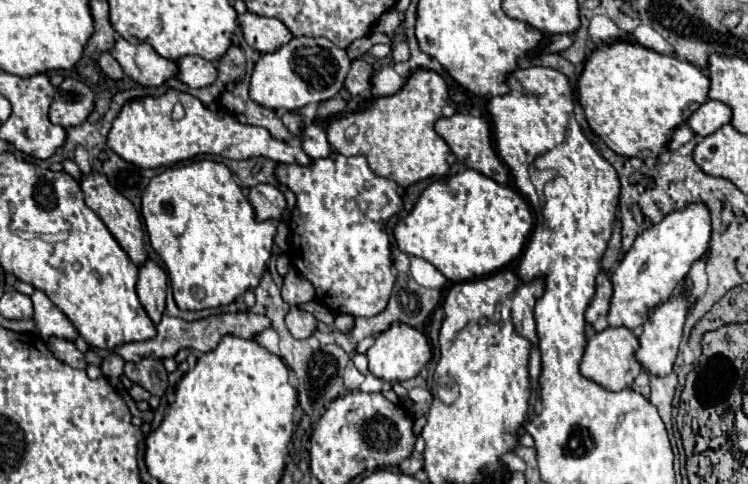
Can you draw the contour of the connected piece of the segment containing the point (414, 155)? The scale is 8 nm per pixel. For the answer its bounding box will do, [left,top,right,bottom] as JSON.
[327,69,449,187]

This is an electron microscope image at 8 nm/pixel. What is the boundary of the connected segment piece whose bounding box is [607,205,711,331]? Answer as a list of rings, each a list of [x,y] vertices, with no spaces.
[[[689,205],[683,211],[669,213],[661,223],[645,229],[611,273],[613,297],[609,307],[609,327],[637,329],[657,305],[663,305],[685,279],[691,265],[701,259],[709,247],[711,219],[705,205]]]

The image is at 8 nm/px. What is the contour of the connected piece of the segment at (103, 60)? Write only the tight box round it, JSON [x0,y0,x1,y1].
[99,51,123,79]

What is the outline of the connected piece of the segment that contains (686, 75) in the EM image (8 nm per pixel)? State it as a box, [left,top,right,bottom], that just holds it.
[579,41,709,157]

